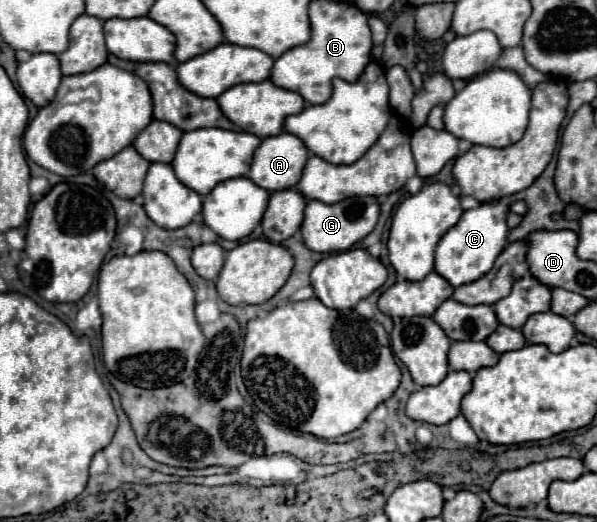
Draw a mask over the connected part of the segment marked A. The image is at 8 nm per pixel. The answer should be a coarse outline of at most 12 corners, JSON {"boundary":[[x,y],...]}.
{"boundary":[[283,131],[261,141],[247,177],[267,191],[297,185],[309,151]]}

